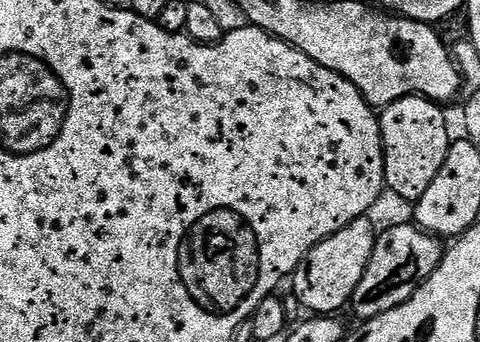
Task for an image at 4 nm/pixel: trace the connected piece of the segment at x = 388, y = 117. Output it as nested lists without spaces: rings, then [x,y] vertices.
[[[403,97],[393,105],[383,106],[379,114],[380,134],[384,144],[384,183],[387,192],[408,203],[422,199],[434,175],[446,159],[450,144],[448,121],[439,104],[426,97]]]

